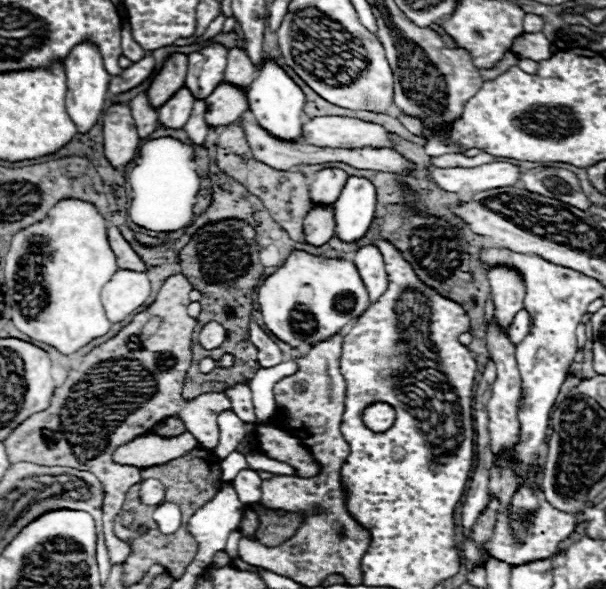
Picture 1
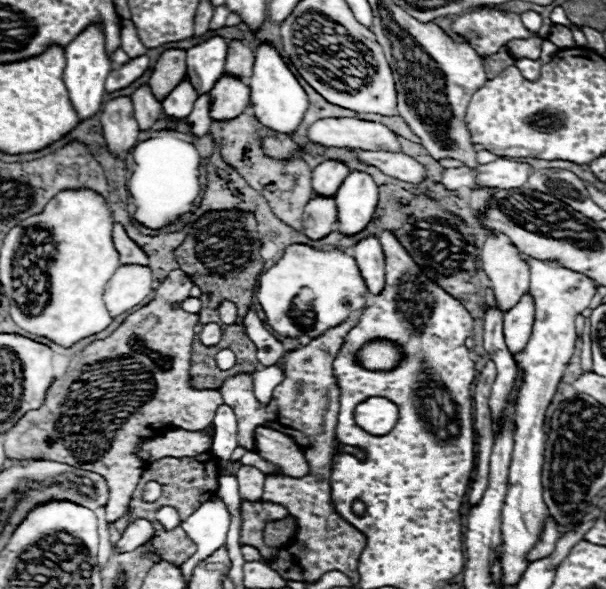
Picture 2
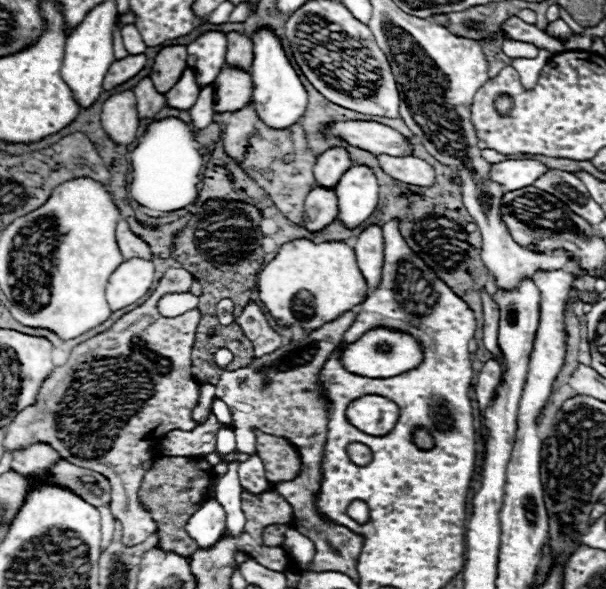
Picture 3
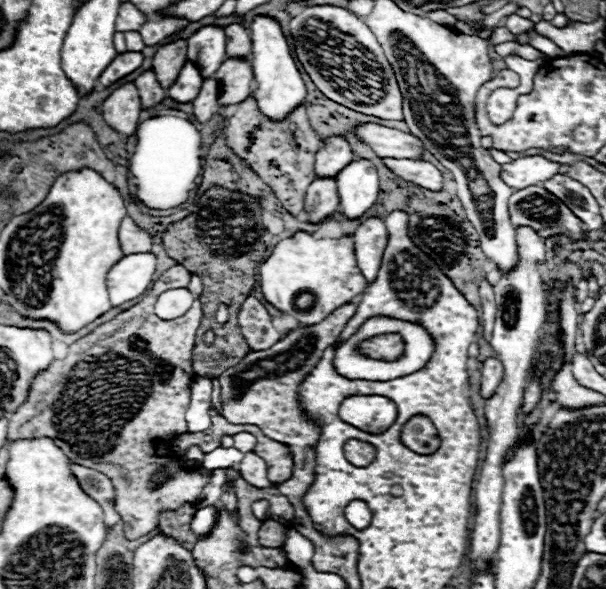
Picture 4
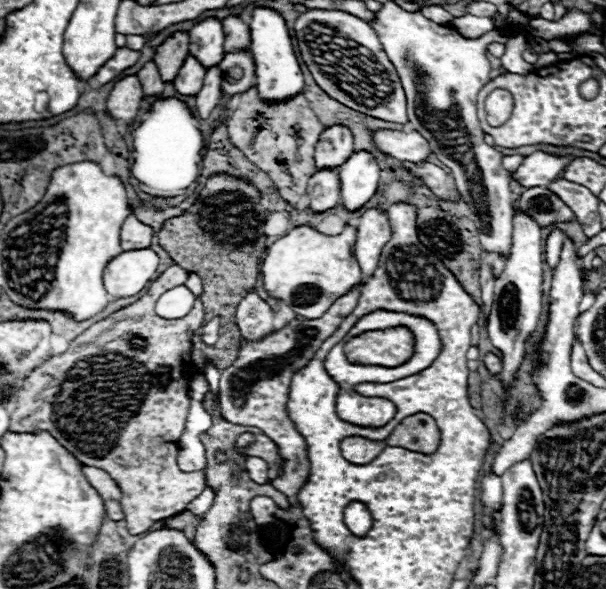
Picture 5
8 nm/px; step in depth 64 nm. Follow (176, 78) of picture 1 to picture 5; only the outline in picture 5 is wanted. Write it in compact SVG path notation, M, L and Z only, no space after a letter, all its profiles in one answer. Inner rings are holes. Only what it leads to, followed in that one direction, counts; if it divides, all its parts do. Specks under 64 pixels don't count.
M174 32L158 46L154 62L164 82L172 82L176 78L178 70L184 64L184 58L188 56L188 42L188 32Z

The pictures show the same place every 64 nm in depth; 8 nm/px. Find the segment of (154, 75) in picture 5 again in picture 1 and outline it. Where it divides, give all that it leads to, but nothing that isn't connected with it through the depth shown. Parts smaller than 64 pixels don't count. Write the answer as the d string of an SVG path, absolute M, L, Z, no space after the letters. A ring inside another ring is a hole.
M140 92L138 96L134 96L130 100L130 110L132 110L132 118L136 120L138 136L148 138L158 124L158 110L154 106L150 106L148 94Z

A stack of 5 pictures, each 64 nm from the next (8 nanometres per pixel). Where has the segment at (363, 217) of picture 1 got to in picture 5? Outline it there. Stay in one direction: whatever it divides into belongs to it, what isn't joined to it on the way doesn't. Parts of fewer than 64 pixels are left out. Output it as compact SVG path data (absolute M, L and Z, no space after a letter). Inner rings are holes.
M354 152L352 158L348 158L348 162L338 168L338 174L342 204L348 210L364 206L376 194L380 168L370 152Z

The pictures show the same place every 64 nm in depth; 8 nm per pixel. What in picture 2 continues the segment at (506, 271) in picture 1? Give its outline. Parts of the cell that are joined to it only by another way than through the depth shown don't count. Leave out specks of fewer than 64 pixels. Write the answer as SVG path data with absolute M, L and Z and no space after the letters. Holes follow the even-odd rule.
M488 232L482 248L482 266L490 278L498 306L508 310L528 290L530 268L522 254L504 238L504 234Z

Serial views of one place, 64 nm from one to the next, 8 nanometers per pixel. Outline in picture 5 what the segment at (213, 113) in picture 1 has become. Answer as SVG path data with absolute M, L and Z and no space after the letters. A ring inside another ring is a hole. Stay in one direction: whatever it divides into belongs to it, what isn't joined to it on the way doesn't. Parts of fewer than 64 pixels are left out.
M236 50L230 54L224 54L220 62L222 70L222 92L232 96L246 92L250 86L254 86L254 76L256 76L256 66L254 58L248 50Z

